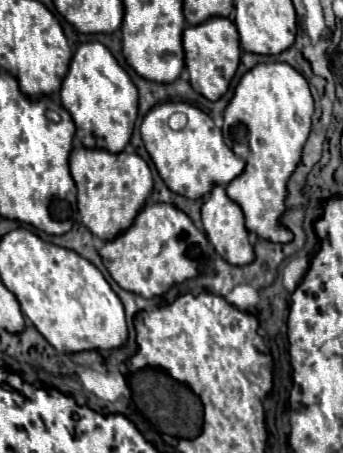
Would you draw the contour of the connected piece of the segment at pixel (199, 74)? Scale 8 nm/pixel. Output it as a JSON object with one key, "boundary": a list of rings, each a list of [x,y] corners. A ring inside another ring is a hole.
{"boundary":[[[210,17],[204,23],[188,25],[182,33],[182,45],[184,45],[186,69],[190,73],[190,85],[194,87],[194,91],[202,93],[210,101],[222,97],[238,69],[242,55],[236,25],[228,17]]]}

